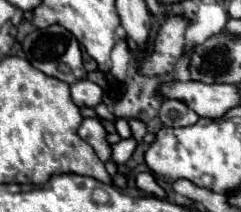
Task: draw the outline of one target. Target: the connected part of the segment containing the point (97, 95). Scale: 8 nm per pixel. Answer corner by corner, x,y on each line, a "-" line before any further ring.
88,79
72,83
70,91
72,91
72,99
78,107
84,107
84,105
86,107
96,107
102,101
102,89

